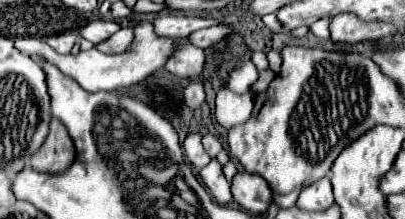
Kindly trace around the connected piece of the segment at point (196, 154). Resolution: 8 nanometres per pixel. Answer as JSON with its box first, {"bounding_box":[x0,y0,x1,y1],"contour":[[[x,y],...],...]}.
{"bounding_box":[183,133,211,169],"contour":[[[197,133],[189,135],[189,137],[185,139],[183,147],[185,147],[187,159],[189,159],[197,169],[203,169],[203,167],[211,161],[211,157],[205,153],[205,149],[203,149],[203,145],[201,145],[201,135],[197,135]]]}

